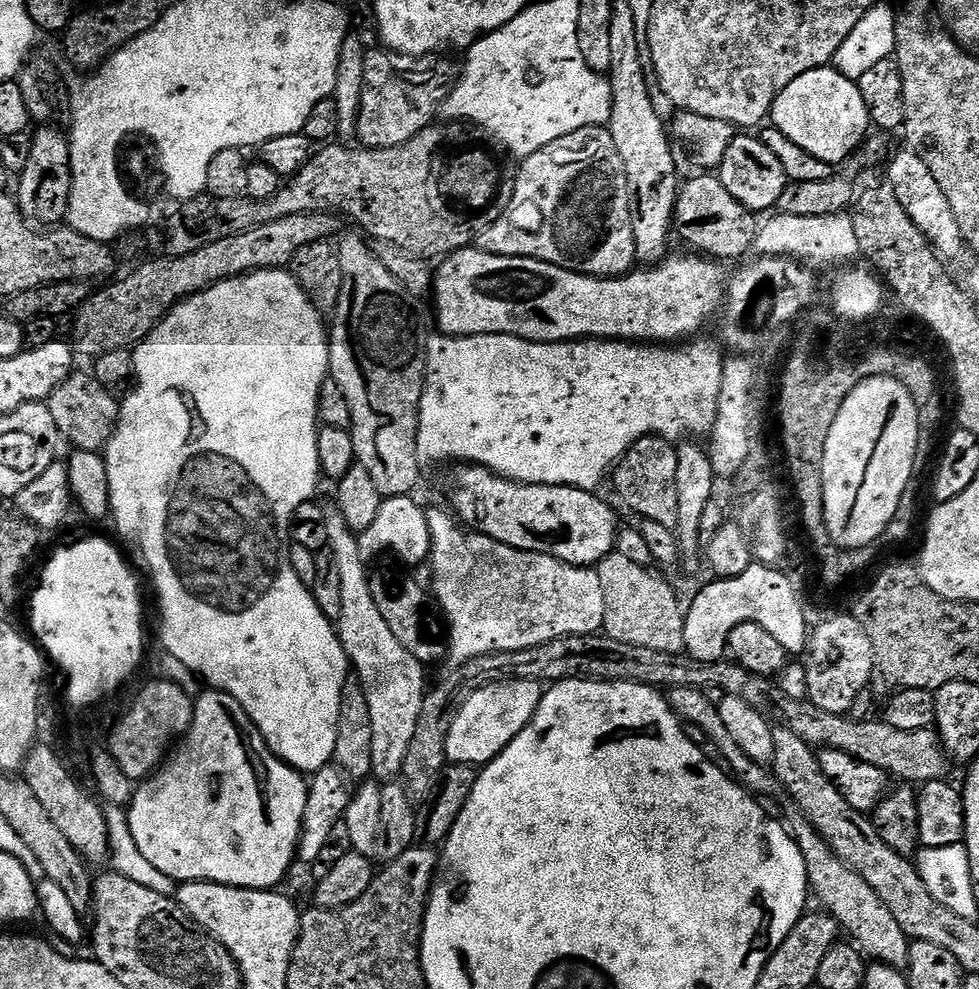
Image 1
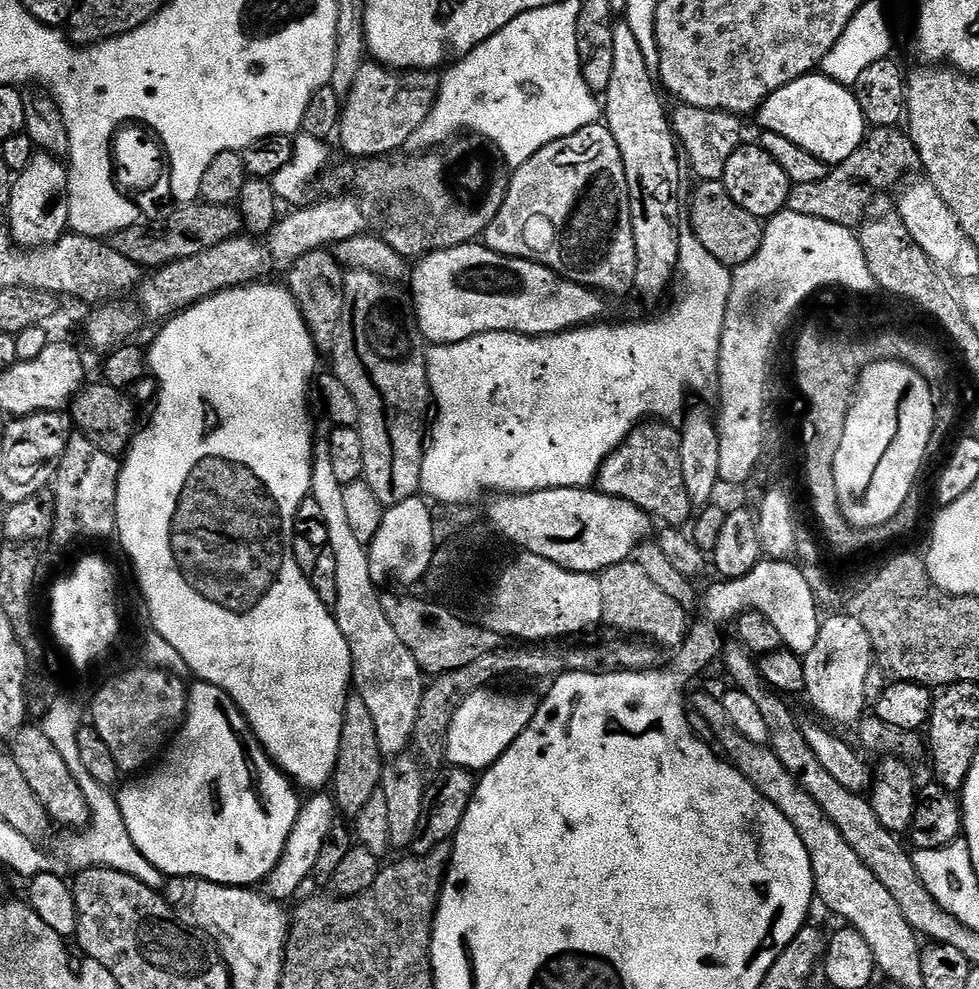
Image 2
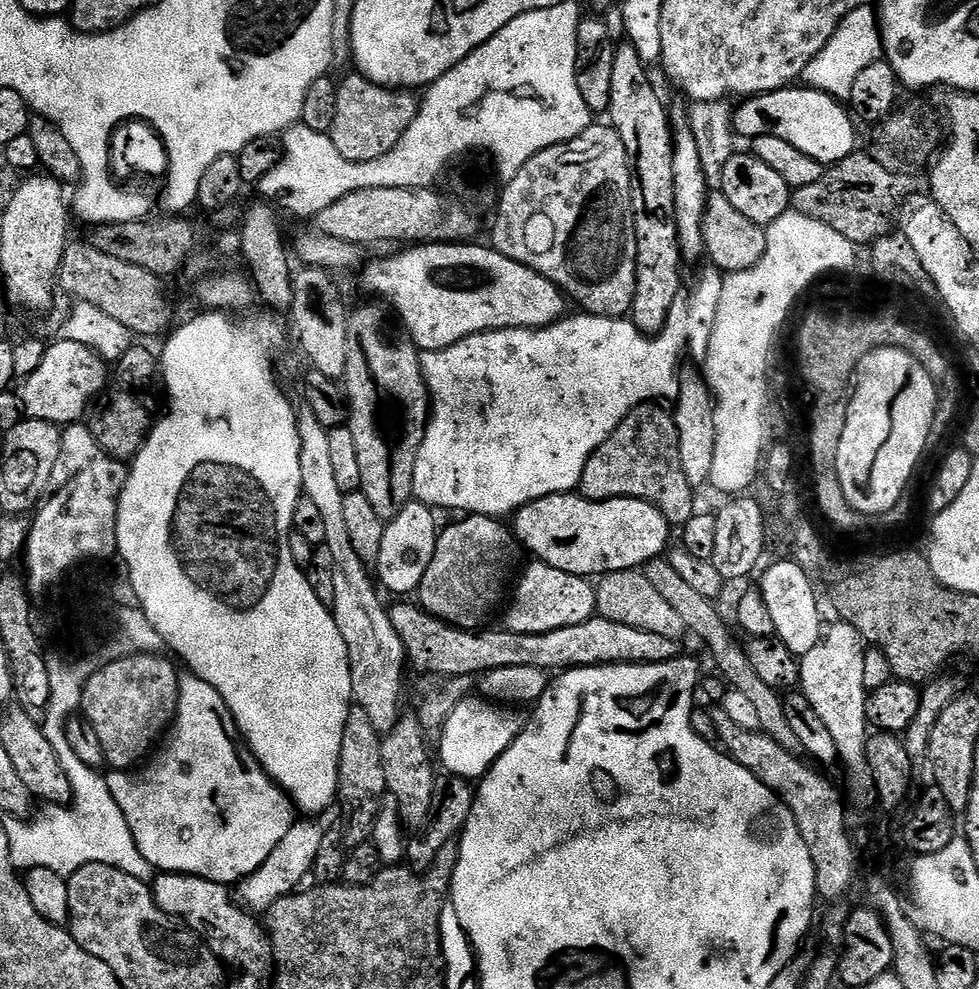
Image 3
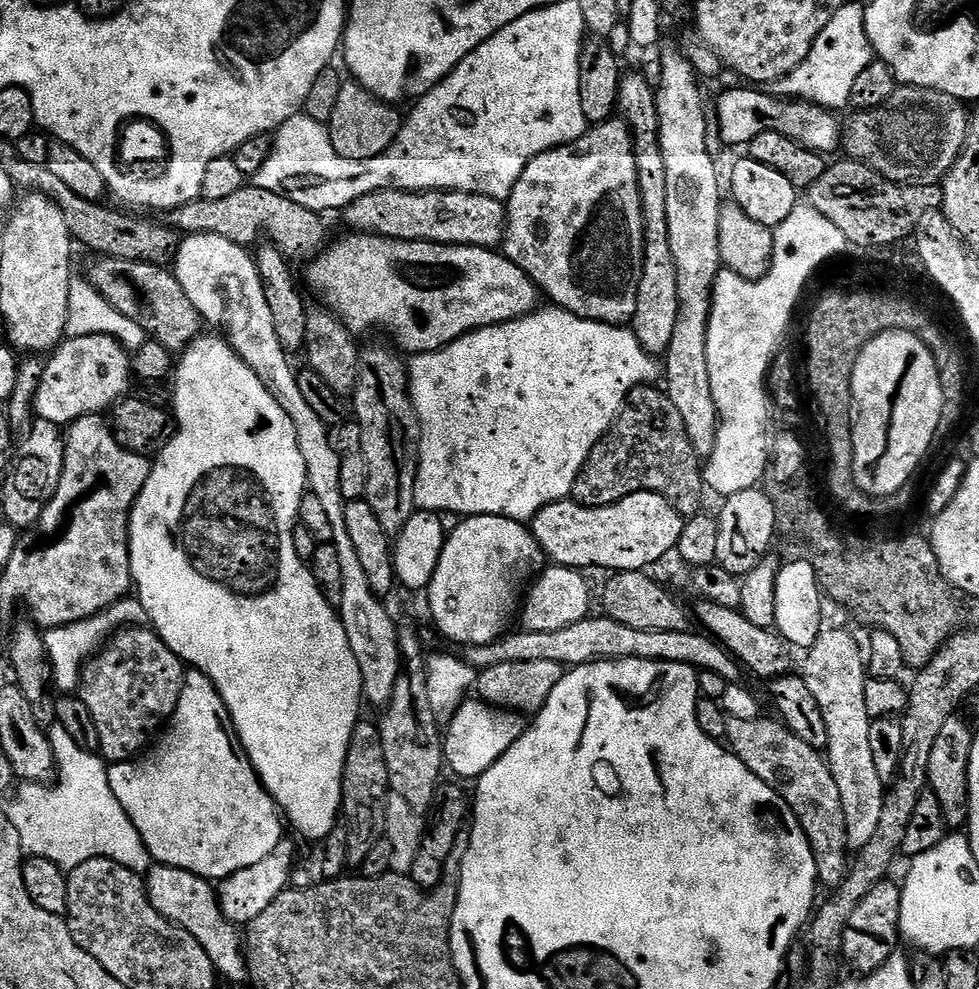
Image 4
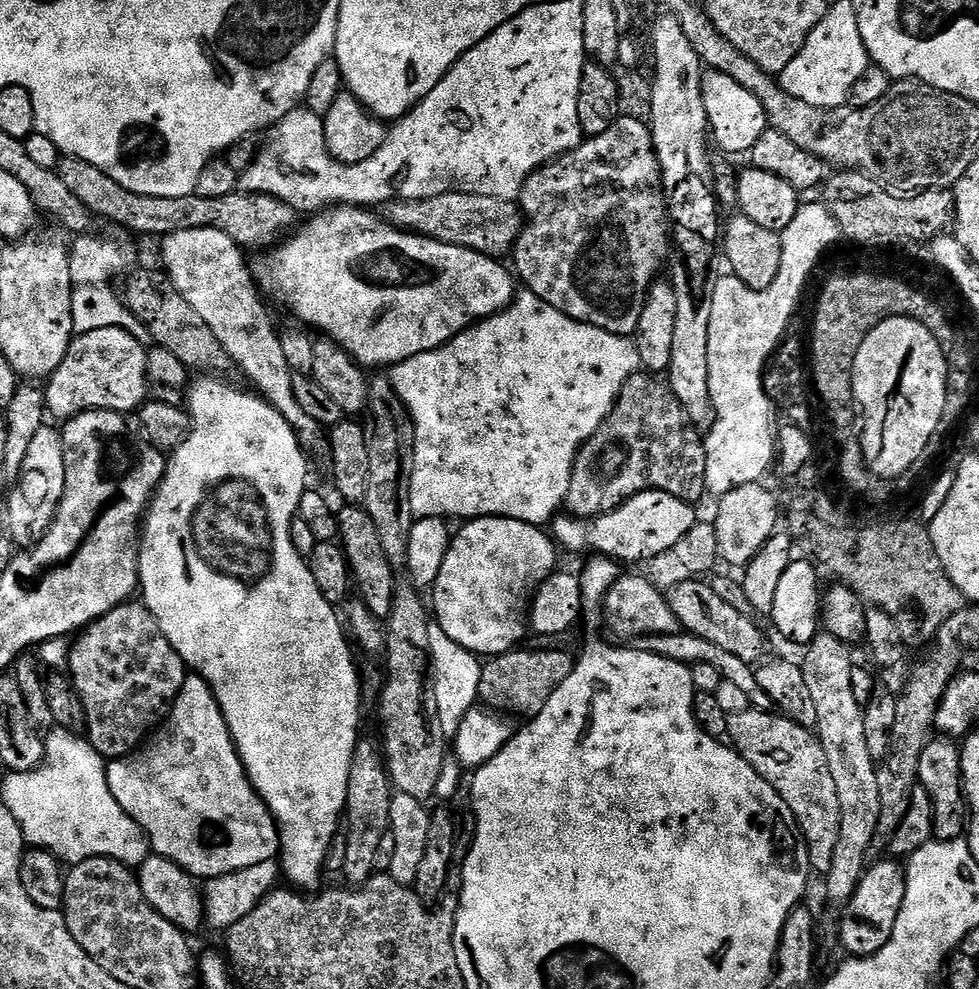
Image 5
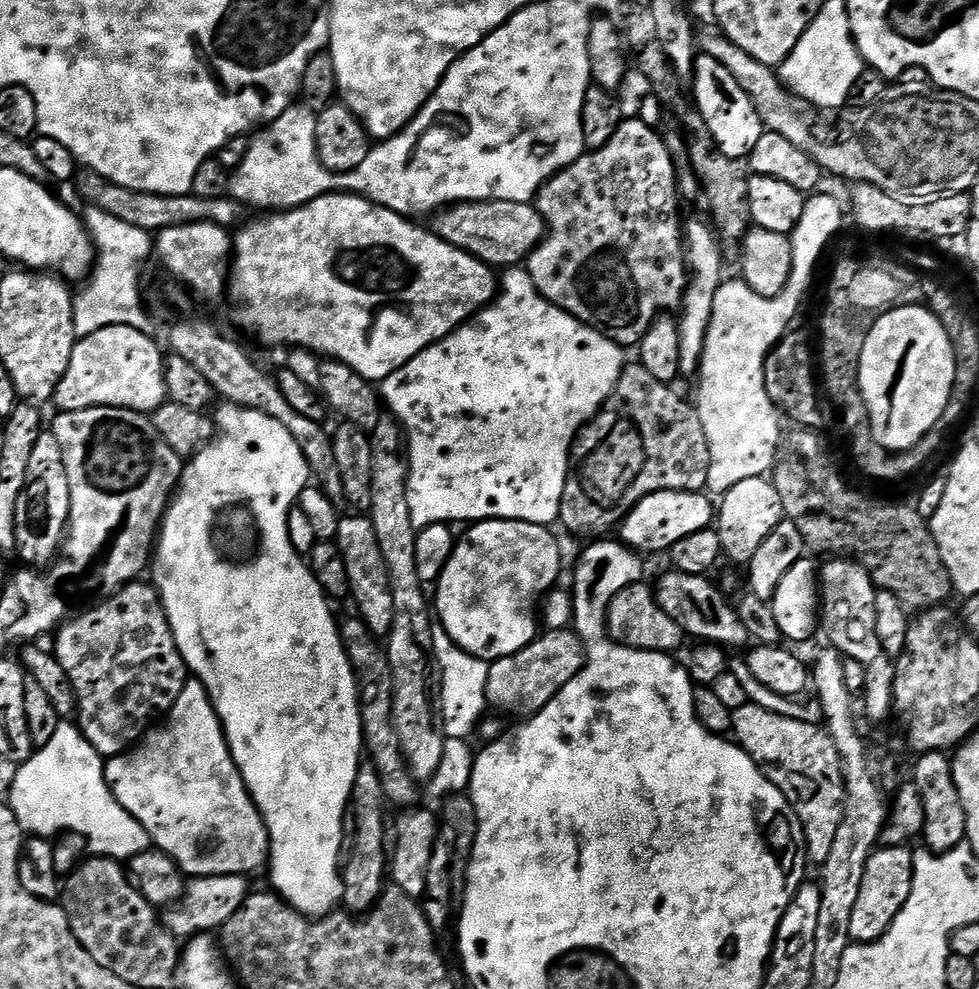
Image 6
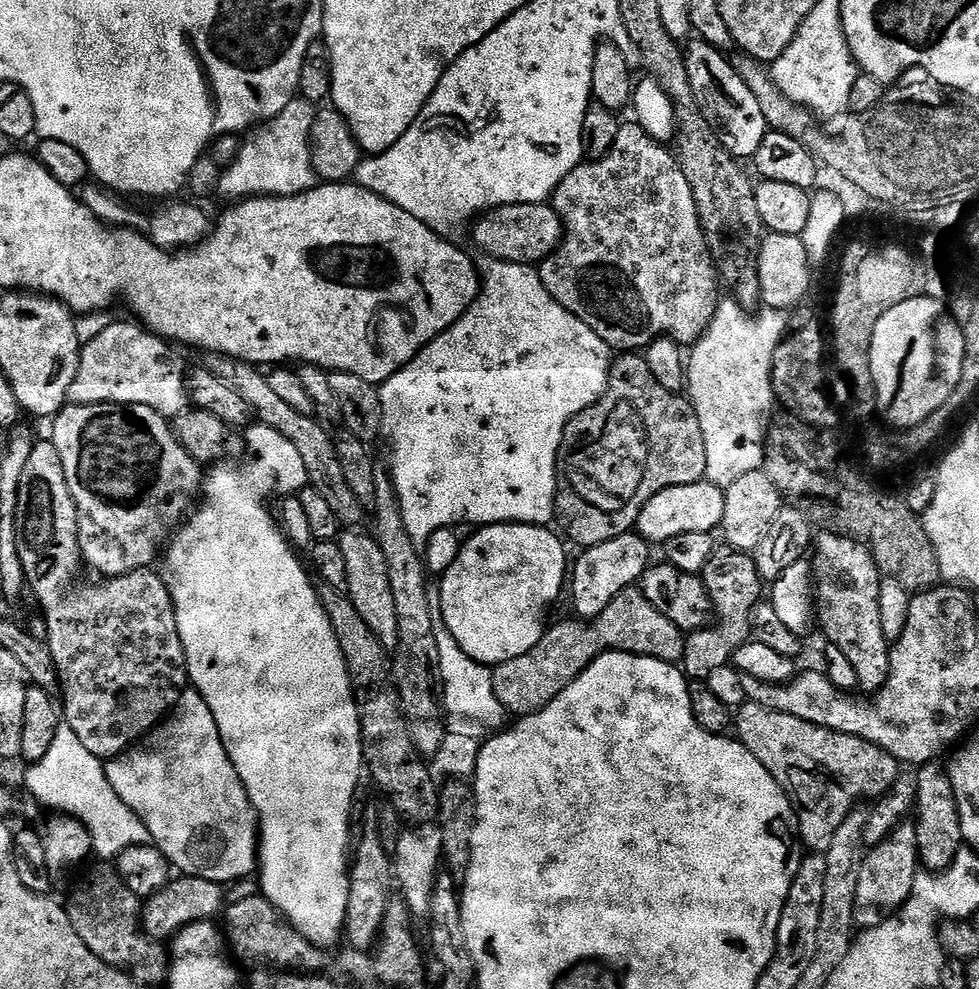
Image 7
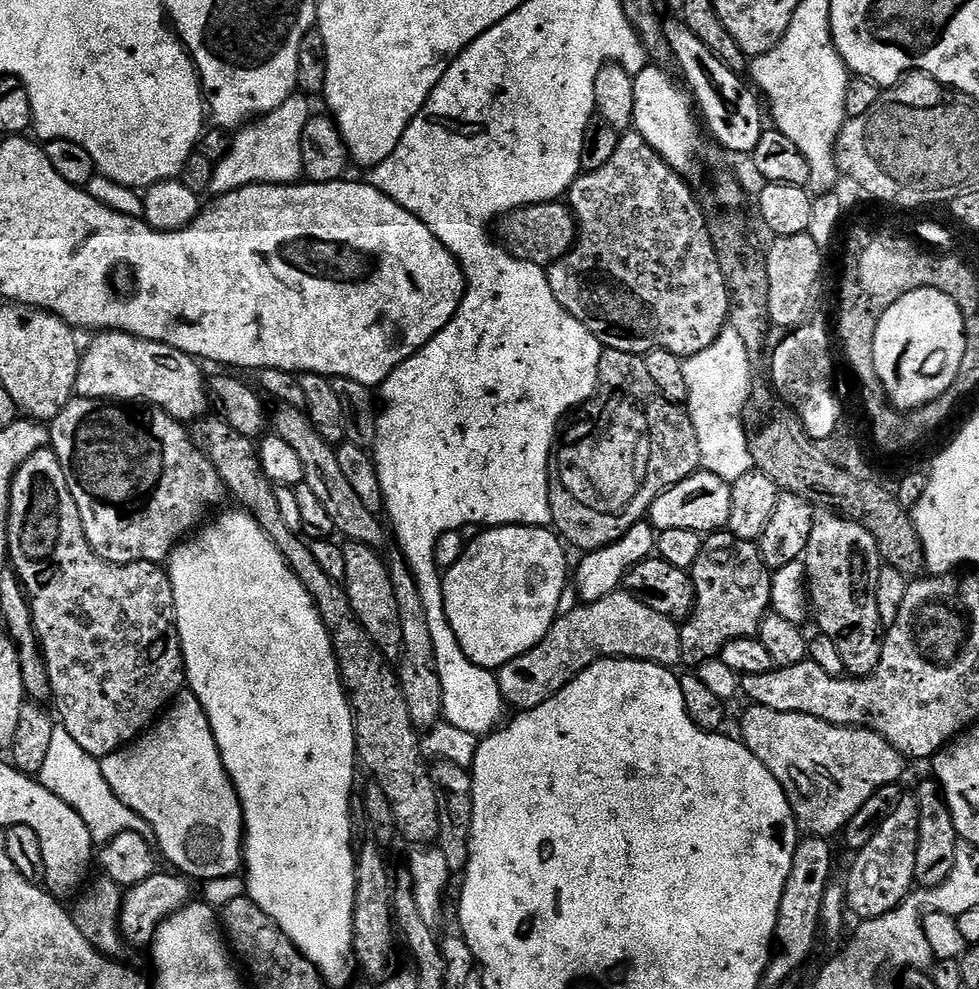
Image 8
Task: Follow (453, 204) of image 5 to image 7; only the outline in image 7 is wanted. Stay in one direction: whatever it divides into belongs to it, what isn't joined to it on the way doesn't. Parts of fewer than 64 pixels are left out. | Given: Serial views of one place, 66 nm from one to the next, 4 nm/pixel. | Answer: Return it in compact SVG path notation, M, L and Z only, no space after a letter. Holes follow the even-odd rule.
M551 203L507 204L491 209L475 221L471 229L472 240L484 256L505 260L511 264L539 265L541 260L553 255L564 238L564 223Z

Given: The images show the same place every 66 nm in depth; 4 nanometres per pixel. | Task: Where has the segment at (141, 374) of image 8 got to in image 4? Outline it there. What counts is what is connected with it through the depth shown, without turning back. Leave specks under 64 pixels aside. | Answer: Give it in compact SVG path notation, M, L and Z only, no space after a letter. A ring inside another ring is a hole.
M73 336L65 339L47 357L42 382L35 390L34 412L39 419L46 422L67 426L87 416L99 416L105 411L103 408L115 409L116 405L129 395L128 387L131 384L134 384L134 377L128 349L109 336Z

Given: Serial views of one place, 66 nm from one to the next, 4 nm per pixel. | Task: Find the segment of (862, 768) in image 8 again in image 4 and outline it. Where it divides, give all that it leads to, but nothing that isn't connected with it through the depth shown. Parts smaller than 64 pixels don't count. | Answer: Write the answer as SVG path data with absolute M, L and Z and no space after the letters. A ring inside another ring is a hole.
M727 718L726 744L751 772L758 774L790 806L798 818L816 863L816 879L825 889L839 888L850 871L850 849L846 834L846 814L842 814L842 798L828 769L827 759L817 749L806 746L779 719Z

